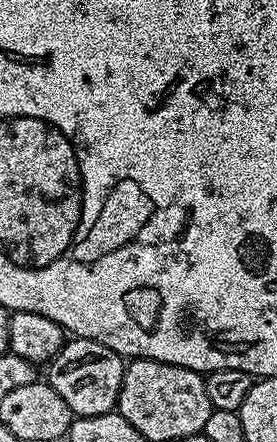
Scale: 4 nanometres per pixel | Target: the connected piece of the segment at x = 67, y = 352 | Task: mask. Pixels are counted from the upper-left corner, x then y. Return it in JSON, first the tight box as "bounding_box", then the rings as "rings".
{"bounding_box":[45,337,124,416],"rings":[[[71,337],[64,342],[54,359],[46,364],[45,382],[69,405],[72,416],[104,415],[116,410],[123,381],[124,356],[101,345],[97,339]]]}

